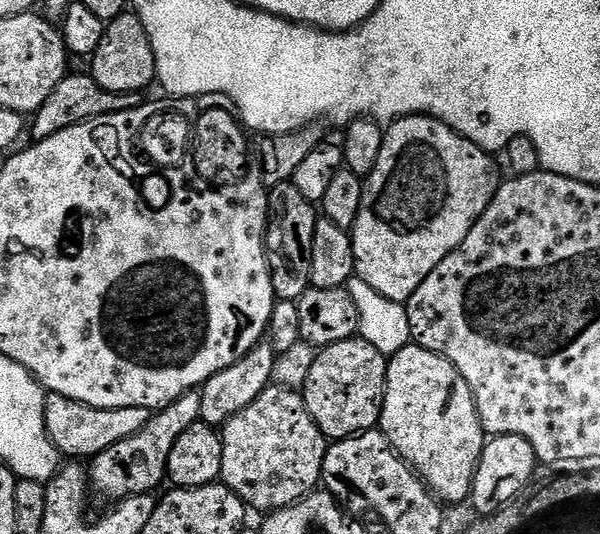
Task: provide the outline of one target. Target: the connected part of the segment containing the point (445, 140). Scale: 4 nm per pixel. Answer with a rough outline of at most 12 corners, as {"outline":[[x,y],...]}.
{"outline":[[393,121],[365,177],[354,270],[403,302],[468,238],[495,157]]}

